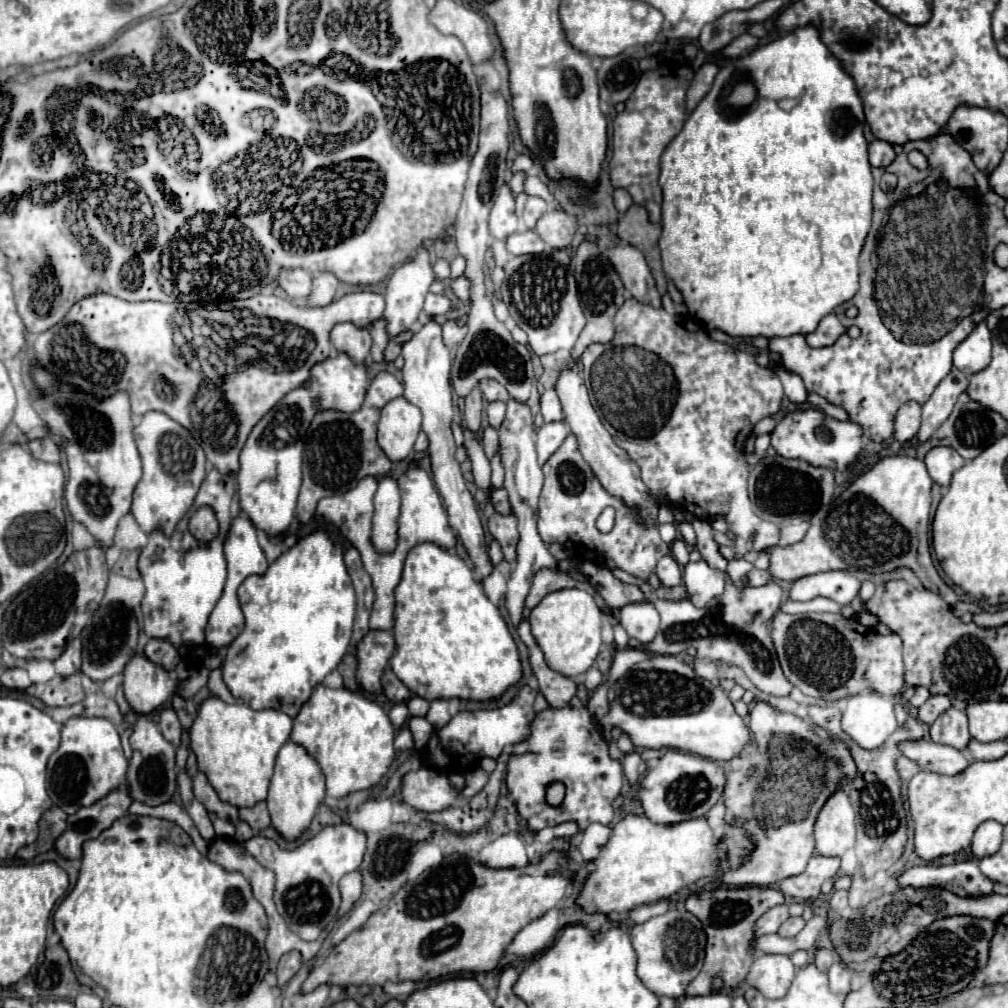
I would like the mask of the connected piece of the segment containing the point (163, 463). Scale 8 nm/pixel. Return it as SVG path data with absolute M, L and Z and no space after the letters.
M149 411L141 417L135 427L135 443L143 461L143 477L135 487L131 513L145 533L161 529L161 533L169 537L193 505L205 477L205 453L187 429L159 411Z

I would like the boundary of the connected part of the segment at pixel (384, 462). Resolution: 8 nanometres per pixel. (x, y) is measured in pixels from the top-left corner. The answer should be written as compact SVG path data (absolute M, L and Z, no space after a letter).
M381 371L369 385L363 405L353 413L319 411L309 425L307 443L303 453L303 485L297 501L297 519L305 525L317 507L317 501L331 495L343 495L351 491L363 477L383 477L391 469L391 461L377 445L377 423L381 409L395 397L403 395L403 383L387 371Z

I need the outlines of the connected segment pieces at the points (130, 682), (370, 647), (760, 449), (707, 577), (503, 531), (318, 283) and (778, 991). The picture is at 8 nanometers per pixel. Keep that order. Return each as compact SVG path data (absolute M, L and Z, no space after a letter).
M135 655L123 671L123 691L137 715L151 715L175 691L175 681L163 669L155 669L143 655Z
M369 631L359 643L357 677L367 693L381 693L381 675L395 653L395 639L391 631Z
M759 435L757 437L757 443L755 443L755 453L753 455L747 455L747 461L751 463L751 465L755 465L763 455L765 455L765 451L767 451L767 447L769 447L769 435Z
M697 561L685 565L683 571L683 583L689 593L689 601L695 607L707 605L713 597L723 593L725 587L725 573L719 569L713 569L707 565L707 561Z
M493 513L489 517L489 531L499 541L503 555L509 563L515 563L517 559L517 543L519 543L519 531L517 531L517 517L515 515L499 515Z
M321 273L313 279L313 291L311 297L307 299L307 307L321 307L321 305L329 305L333 301L333 295L337 291L337 277L333 277L331 273Z
M763 953L753 961L751 971L747 975L747 983L759 989L765 997L777 999L783 997L791 987L795 971L797 967L791 963L787 955Z

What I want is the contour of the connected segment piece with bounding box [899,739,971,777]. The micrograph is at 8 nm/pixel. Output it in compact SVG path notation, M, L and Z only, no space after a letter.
M925 739L907 741L907 743L899 745L899 749L903 751L905 757L917 761L921 765L921 769L949 775L949 777L963 773L971 765L967 753L963 753L955 747L937 745L937 743L925 741Z

